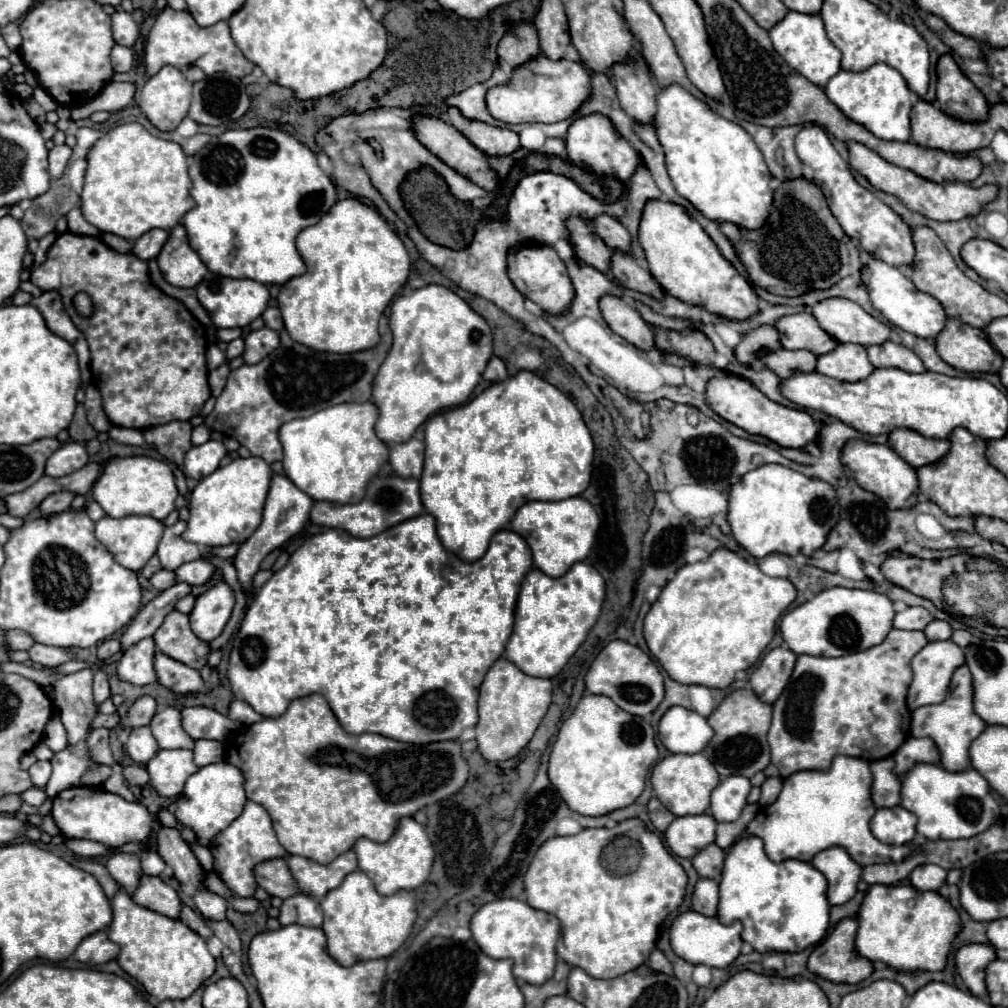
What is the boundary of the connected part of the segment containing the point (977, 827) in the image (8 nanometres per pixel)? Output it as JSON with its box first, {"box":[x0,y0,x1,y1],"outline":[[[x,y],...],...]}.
{"box":[900,764,1000,840],"outline":[[[916,764],[902,780],[900,804],[918,816],[916,830],[930,840],[972,838],[1000,818],[1000,806],[990,798],[988,782],[974,768],[950,772],[936,764]]]}

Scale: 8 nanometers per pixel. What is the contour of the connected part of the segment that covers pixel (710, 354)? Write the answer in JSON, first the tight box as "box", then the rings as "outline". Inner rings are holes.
{"box":[654,328,716,364],"outline":[[[654,328],[656,348],[660,352],[676,352],[684,358],[690,358],[694,364],[712,364],[716,352],[712,342],[700,330],[674,332],[664,328]]]}

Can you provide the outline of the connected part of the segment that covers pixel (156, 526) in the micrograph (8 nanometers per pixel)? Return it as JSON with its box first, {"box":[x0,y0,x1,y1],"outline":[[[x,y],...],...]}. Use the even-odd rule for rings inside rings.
{"box":[96,516,162,572],"outline":[[[104,516],[102,520],[96,522],[96,538],[98,542],[114,556],[114,560],[134,572],[142,570],[144,564],[154,556],[156,548],[158,548],[158,542],[162,538],[162,522],[158,522],[156,518],[150,518],[150,516],[126,516],[126,518],[110,518],[110,516]]]}

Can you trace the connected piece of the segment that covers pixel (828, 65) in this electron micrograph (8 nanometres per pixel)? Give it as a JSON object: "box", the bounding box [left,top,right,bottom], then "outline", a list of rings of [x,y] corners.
{"box":[770,10,842,86],"outline":[[[790,10],[778,24],[774,24],[770,30],[770,40],[774,44],[774,50],[788,62],[790,68],[806,76],[810,82],[816,86],[826,86],[828,80],[838,74],[840,70],[840,60],[842,54],[840,50],[832,44],[832,40],[826,36],[824,22],[818,14],[802,14],[796,10]]]}

